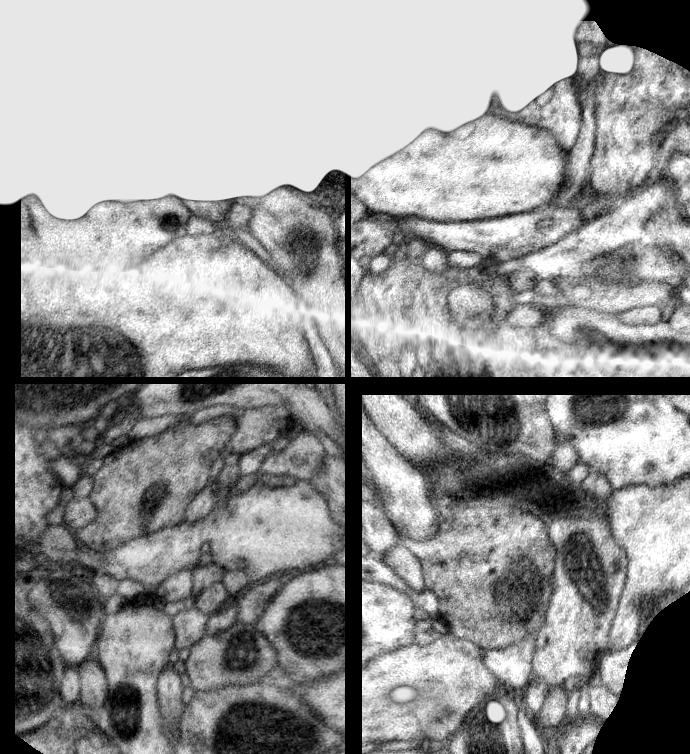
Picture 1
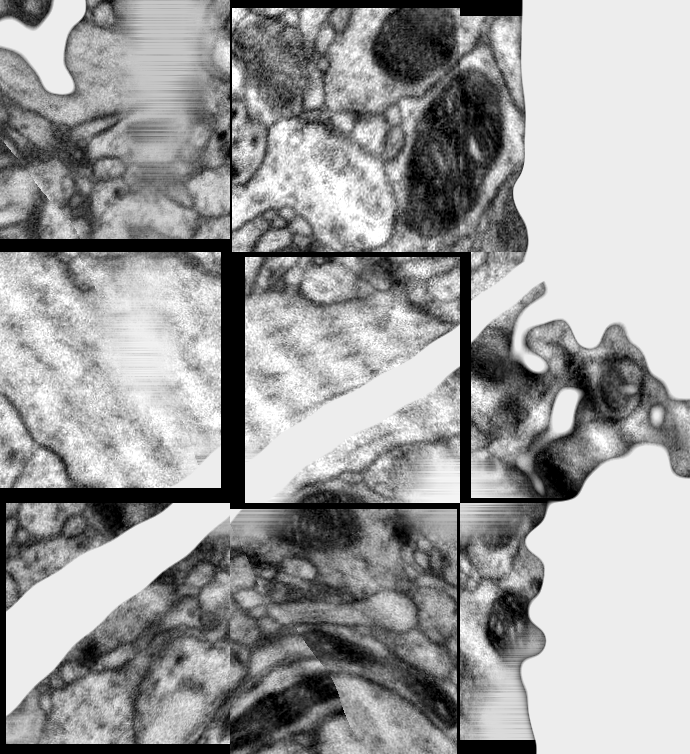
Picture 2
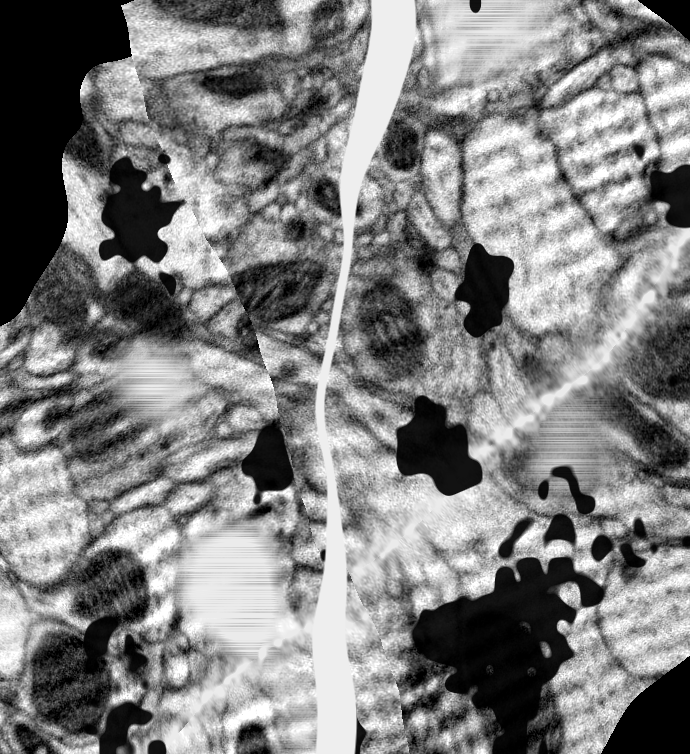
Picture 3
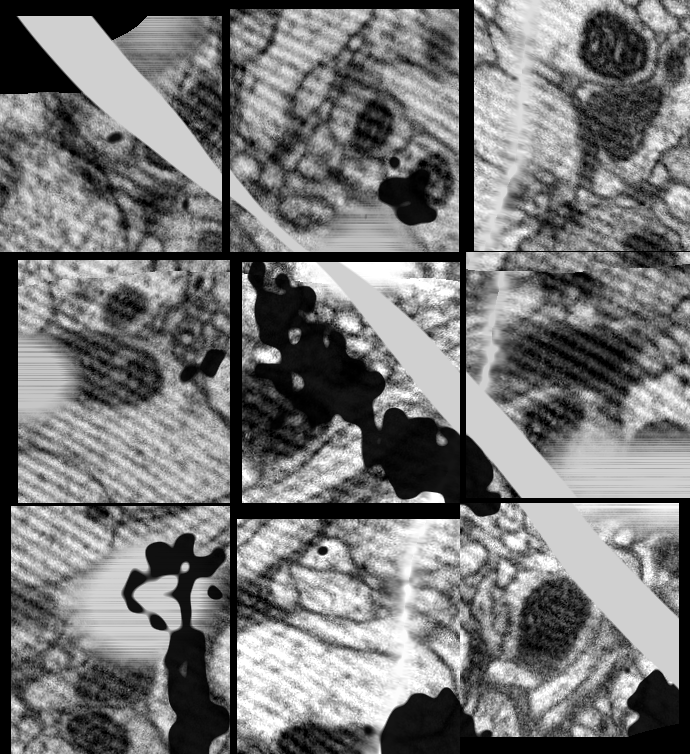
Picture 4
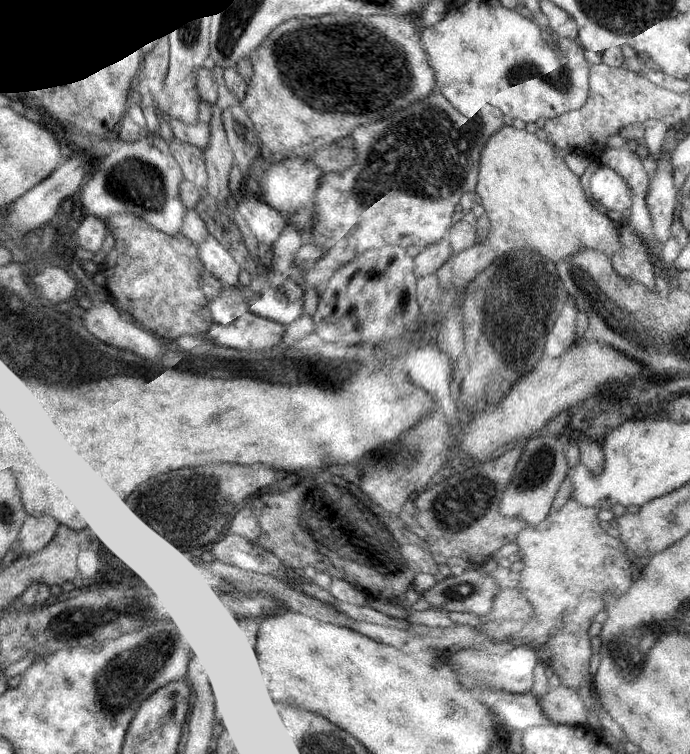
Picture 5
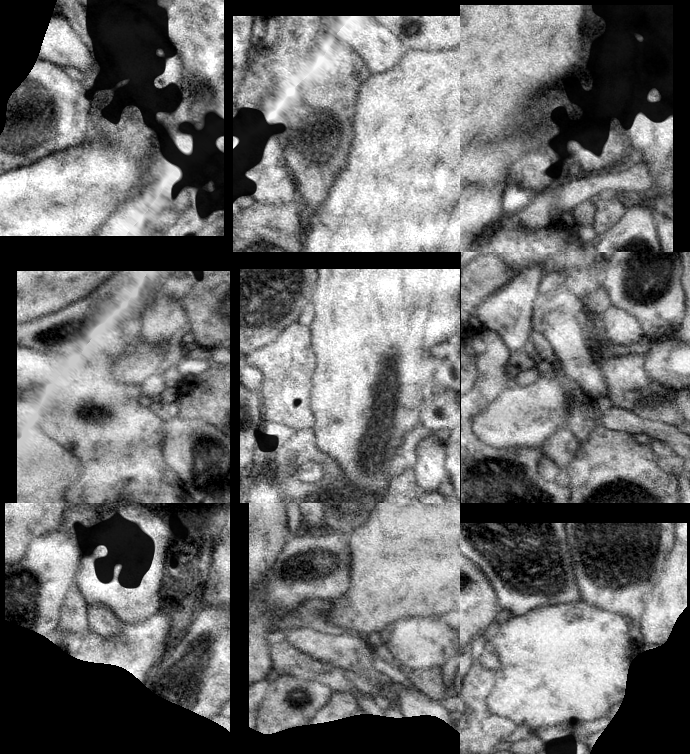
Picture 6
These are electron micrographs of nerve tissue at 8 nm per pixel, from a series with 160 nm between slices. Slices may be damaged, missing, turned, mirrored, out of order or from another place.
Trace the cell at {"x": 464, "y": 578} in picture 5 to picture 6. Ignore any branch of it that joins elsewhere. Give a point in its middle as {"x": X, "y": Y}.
{"x": 163, "y": 318}

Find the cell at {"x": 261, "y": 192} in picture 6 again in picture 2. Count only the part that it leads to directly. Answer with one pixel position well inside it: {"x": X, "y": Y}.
{"x": 239, "y": 573}

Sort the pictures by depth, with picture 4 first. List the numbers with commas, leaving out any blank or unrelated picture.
4, 1, 3, 5, 6, 2

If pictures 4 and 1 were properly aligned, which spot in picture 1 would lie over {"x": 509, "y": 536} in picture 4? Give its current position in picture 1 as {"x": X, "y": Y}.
{"x": 540, "y": 317}

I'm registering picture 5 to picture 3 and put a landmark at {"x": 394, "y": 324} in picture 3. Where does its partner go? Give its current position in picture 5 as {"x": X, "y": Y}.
{"x": 364, "y": 542}

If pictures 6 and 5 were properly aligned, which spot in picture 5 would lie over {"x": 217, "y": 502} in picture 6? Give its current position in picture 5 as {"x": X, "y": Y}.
{"x": 549, "y": 457}

